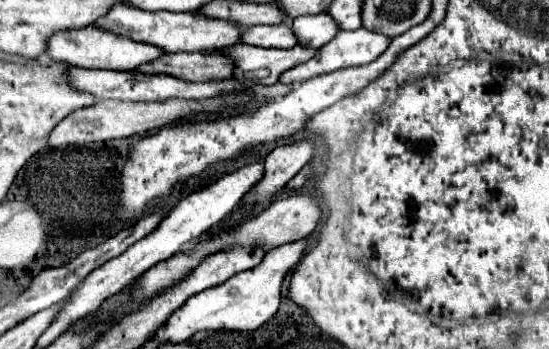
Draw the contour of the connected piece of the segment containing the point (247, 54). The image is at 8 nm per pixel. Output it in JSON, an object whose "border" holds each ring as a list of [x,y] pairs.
{"border":[[[237,44],[233,48],[223,48],[235,60],[235,78],[245,82],[247,86],[255,84],[275,84],[287,68],[295,64],[303,64],[303,60],[311,60],[317,48],[295,48],[279,50],[279,48],[251,48],[247,44]]]}

